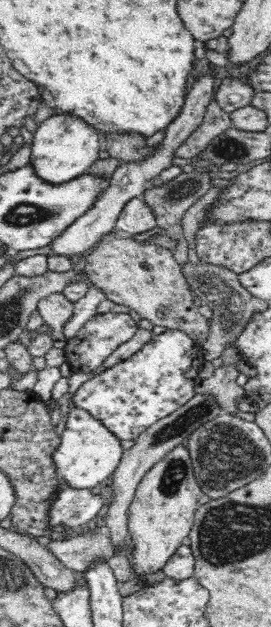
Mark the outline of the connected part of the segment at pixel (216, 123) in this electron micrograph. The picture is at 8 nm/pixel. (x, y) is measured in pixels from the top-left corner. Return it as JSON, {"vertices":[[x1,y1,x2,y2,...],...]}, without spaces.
{"vertices":[[215,99,211,100,204,115,204,119,201,125,195,129,173,151,173,157,184,157,185,159,191,159,197,156,199,151,205,149,207,143,211,143,213,137,217,137,220,133,227,131,227,129,233,128,232,119,230,115,223,111,218,105]]}

